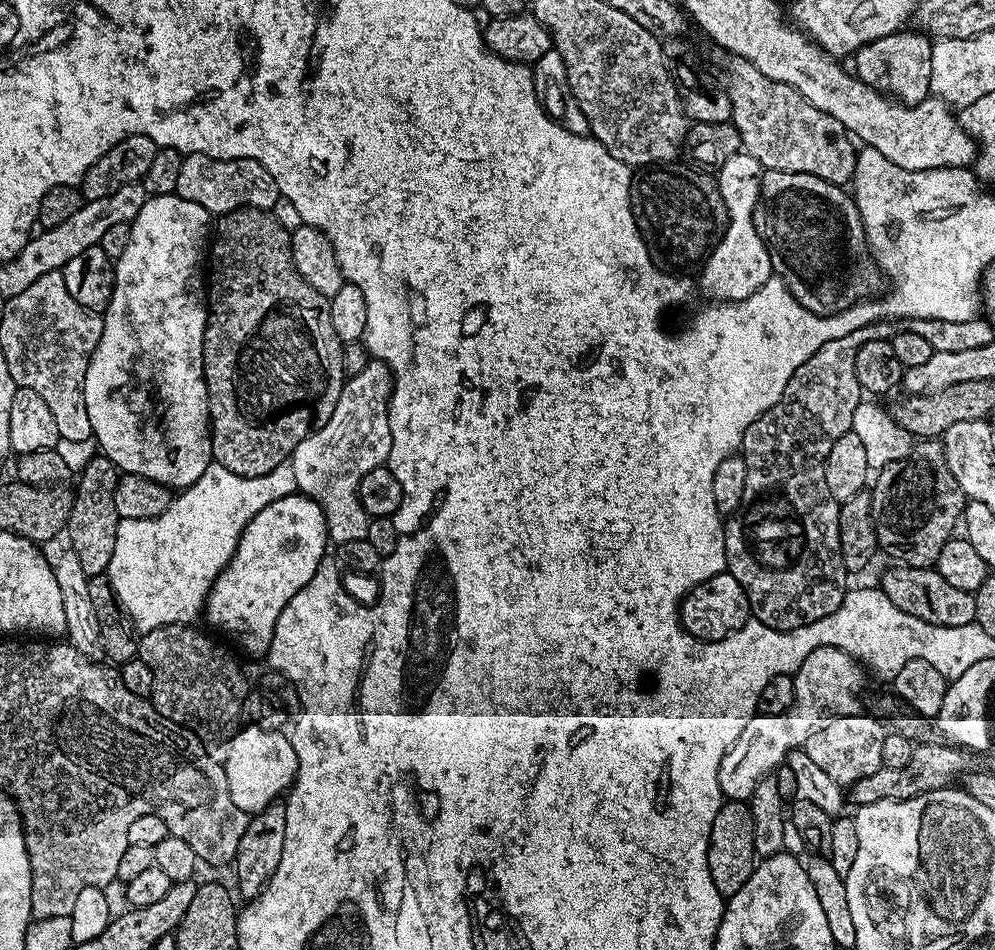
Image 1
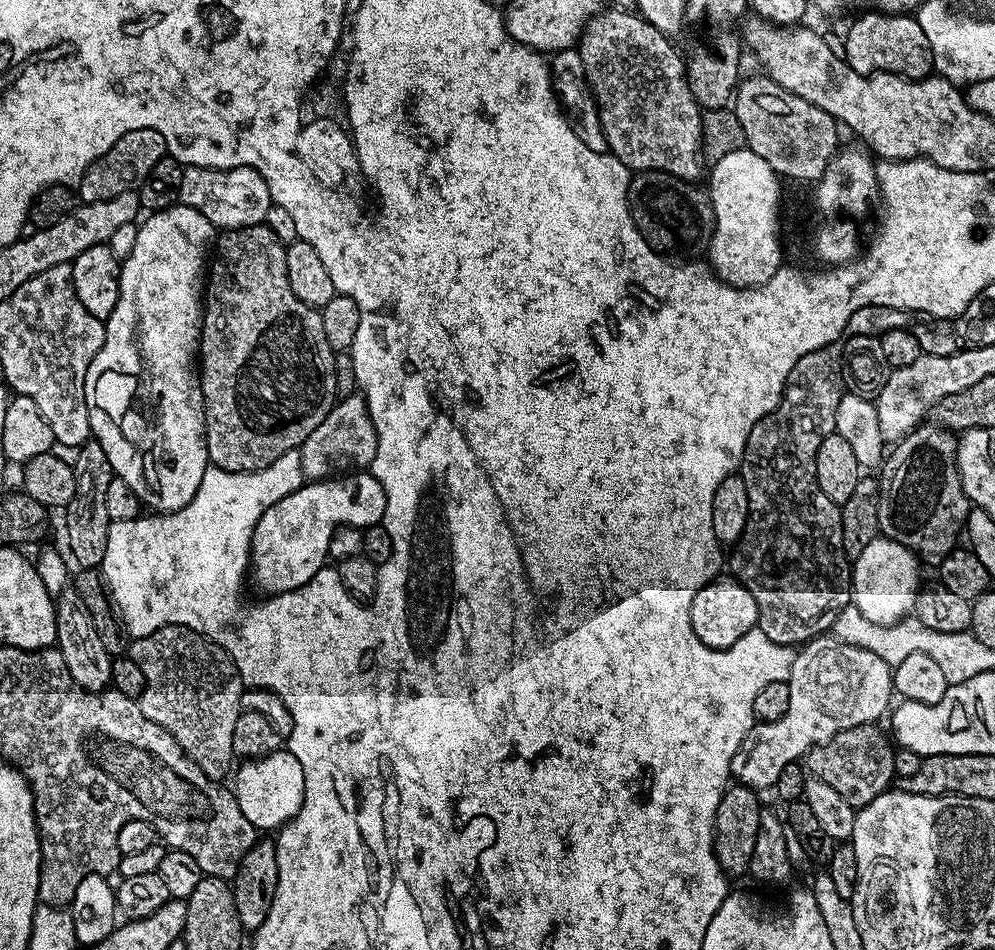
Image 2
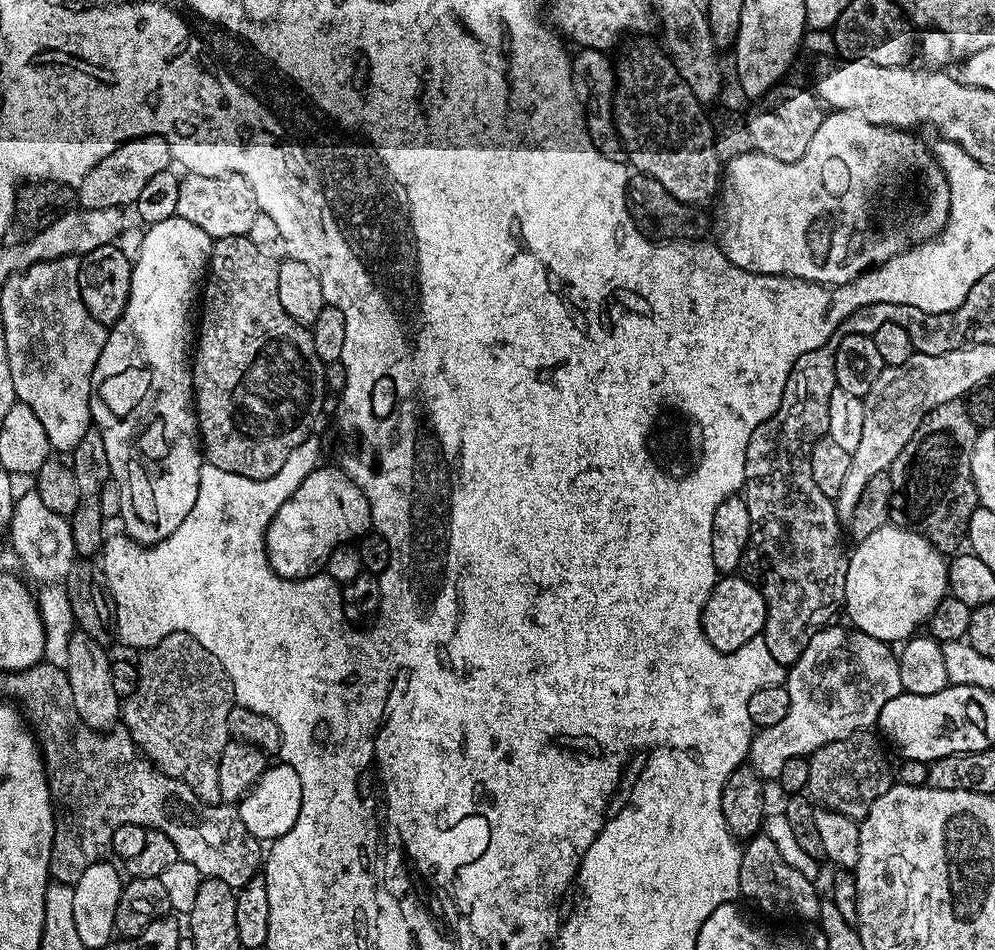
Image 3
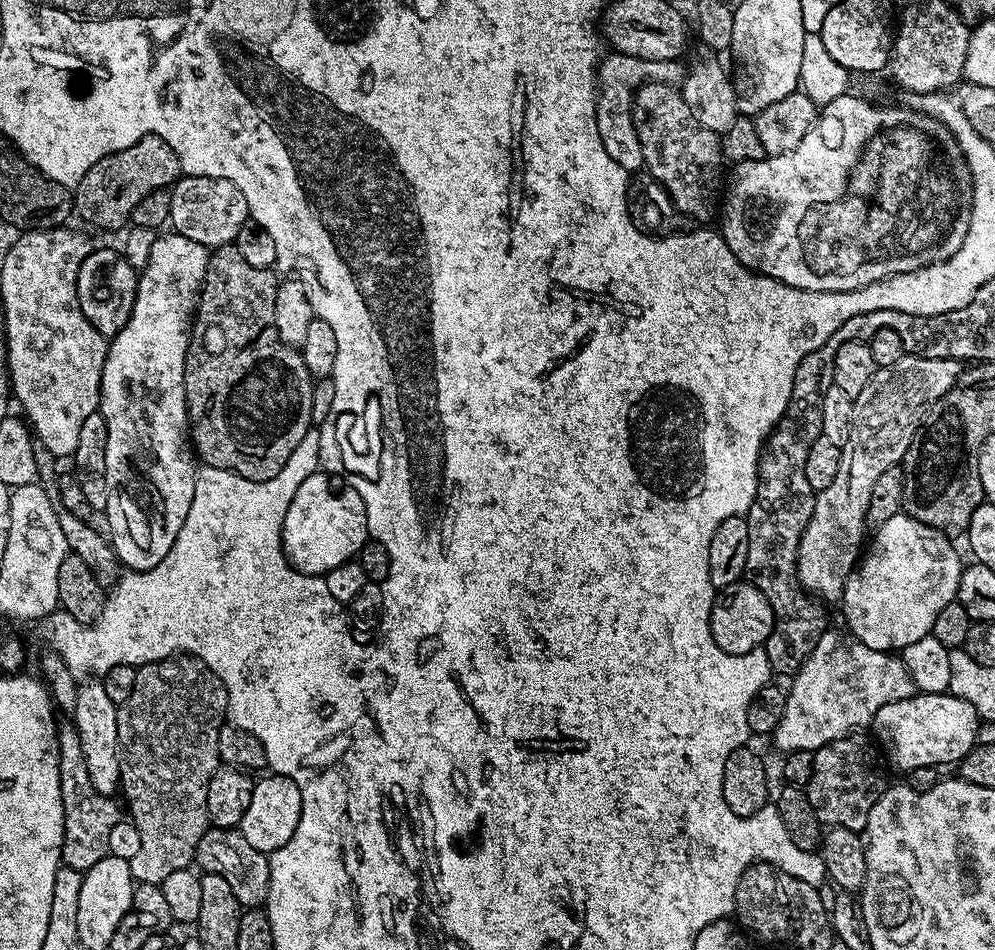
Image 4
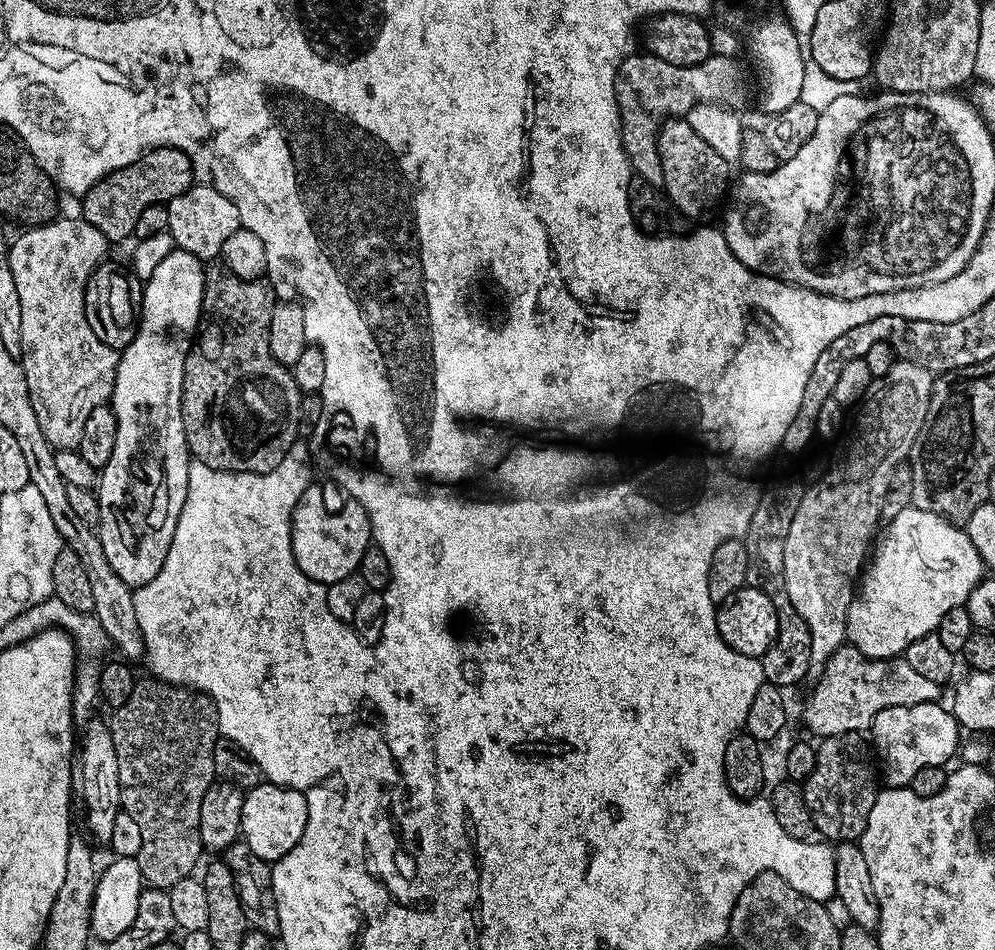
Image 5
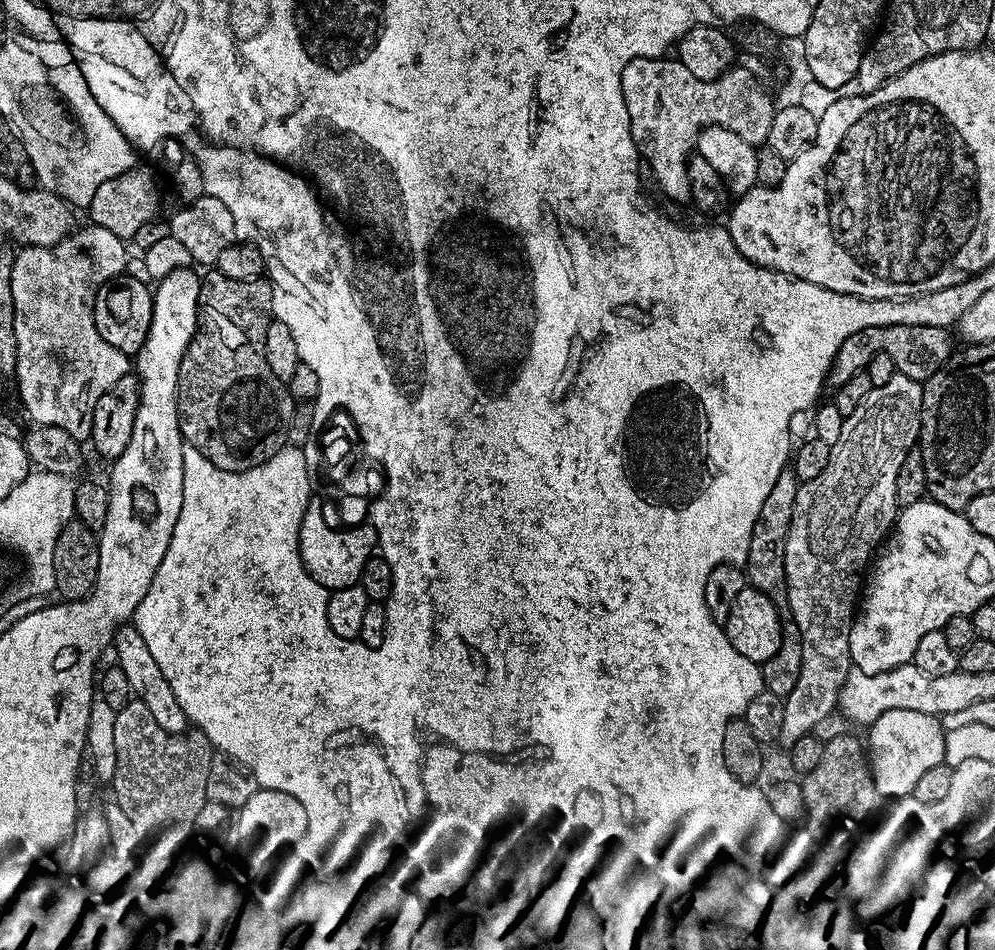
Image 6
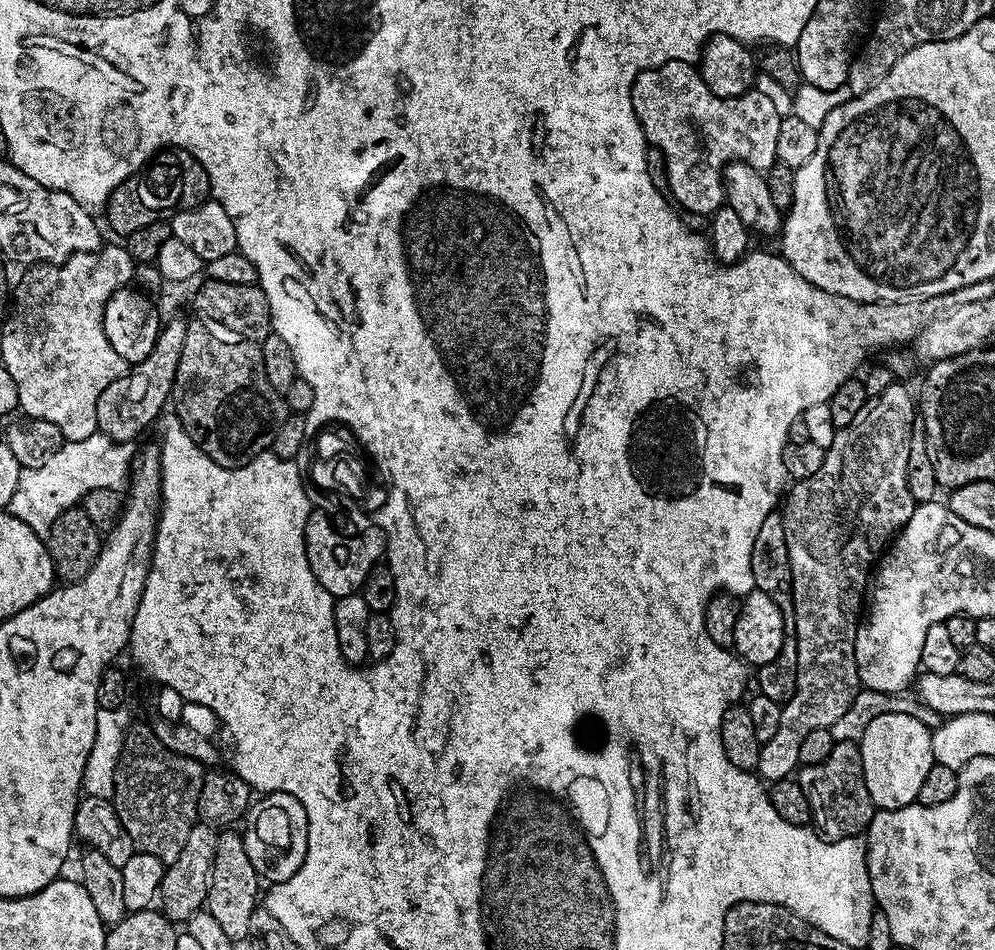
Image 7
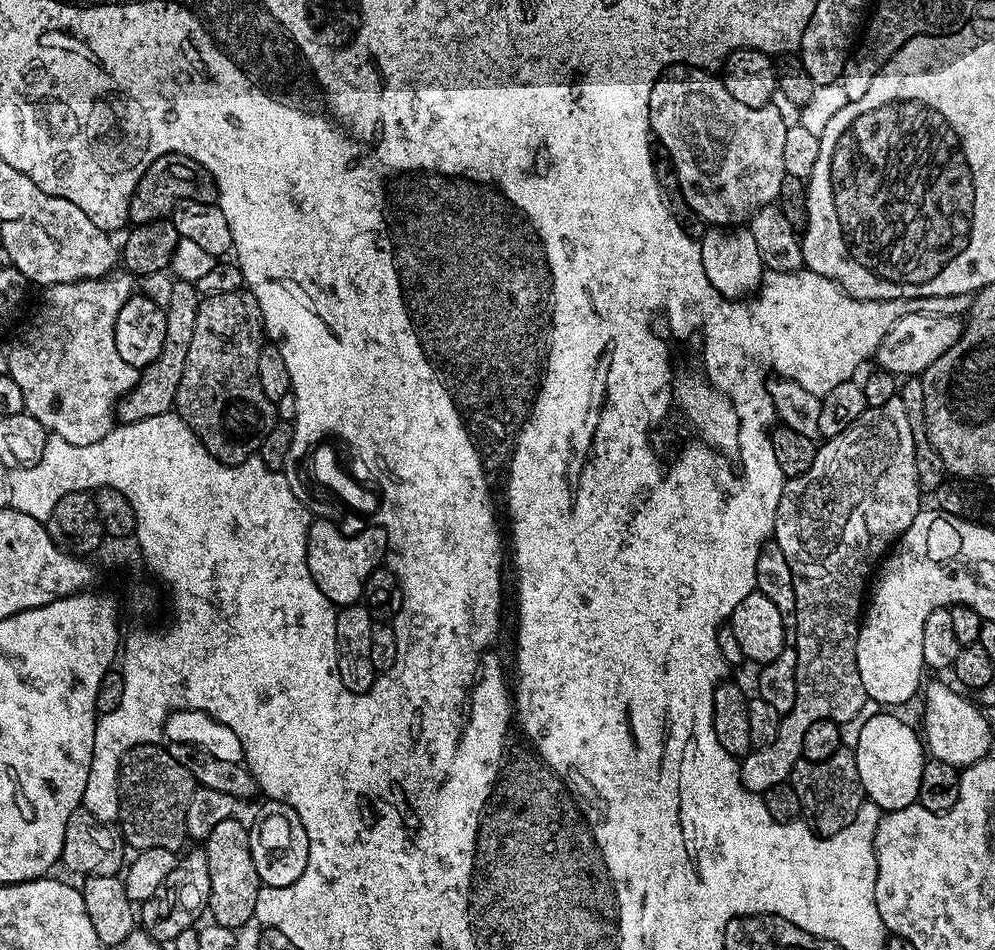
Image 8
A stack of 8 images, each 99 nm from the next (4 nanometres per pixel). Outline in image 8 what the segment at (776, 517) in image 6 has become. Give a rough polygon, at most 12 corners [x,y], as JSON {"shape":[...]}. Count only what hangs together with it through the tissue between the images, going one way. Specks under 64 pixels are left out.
{"shape":[[758,554],[756,587],[782,614],[782,654],[759,669],[759,699],[786,713],[796,697],[796,595],[786,554]]}

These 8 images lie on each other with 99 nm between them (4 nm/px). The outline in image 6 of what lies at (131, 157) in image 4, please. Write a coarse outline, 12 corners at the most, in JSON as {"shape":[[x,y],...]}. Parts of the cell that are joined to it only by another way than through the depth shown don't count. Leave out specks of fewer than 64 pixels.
{"shape":[[179,140],[102,182],[86,212],[130,238],[205,195]]}

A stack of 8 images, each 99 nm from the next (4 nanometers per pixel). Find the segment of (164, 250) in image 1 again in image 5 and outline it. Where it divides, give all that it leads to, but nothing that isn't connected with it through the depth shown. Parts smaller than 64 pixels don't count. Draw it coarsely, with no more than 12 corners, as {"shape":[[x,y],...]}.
{"shape":[[175,247],[120,352],[98,476],[106,562],[133,590],[186,502],[182,378],[205,261]]}

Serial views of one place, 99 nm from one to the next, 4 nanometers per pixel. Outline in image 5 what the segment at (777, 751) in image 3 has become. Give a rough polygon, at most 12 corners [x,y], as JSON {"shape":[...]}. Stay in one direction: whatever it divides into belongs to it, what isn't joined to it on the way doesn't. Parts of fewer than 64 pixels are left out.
{"shape":[[847,642],[804,704],[816,738],[864,734],[890,706],[935,704],[907,660]]}

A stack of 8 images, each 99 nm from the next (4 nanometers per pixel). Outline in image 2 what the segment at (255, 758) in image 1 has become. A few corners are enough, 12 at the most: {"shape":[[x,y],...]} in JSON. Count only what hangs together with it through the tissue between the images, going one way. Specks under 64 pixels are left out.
{"shape":[[292,752],[245,760],[234,795],[246,822],[279,830],[304,797]]}

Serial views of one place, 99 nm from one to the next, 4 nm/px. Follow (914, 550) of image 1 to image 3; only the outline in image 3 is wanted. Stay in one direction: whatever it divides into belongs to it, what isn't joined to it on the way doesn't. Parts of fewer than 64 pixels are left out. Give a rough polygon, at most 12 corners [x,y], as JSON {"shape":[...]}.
{"shape":[[924,415],[890,469],[891,523],[945,554],[978,507],[978,425]]}

